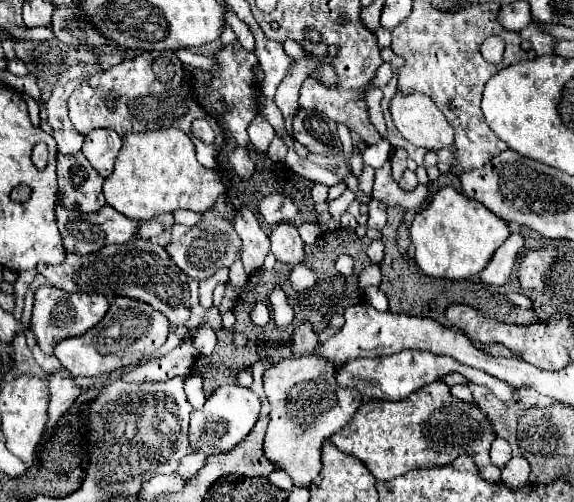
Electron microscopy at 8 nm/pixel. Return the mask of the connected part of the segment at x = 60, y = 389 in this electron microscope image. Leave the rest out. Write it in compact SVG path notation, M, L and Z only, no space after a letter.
M58 371L50 375L50 401L48 401L48 421L44 431L52 429L56 421L72 407L74 399L80 395L80 387L76 387L66 371Z

